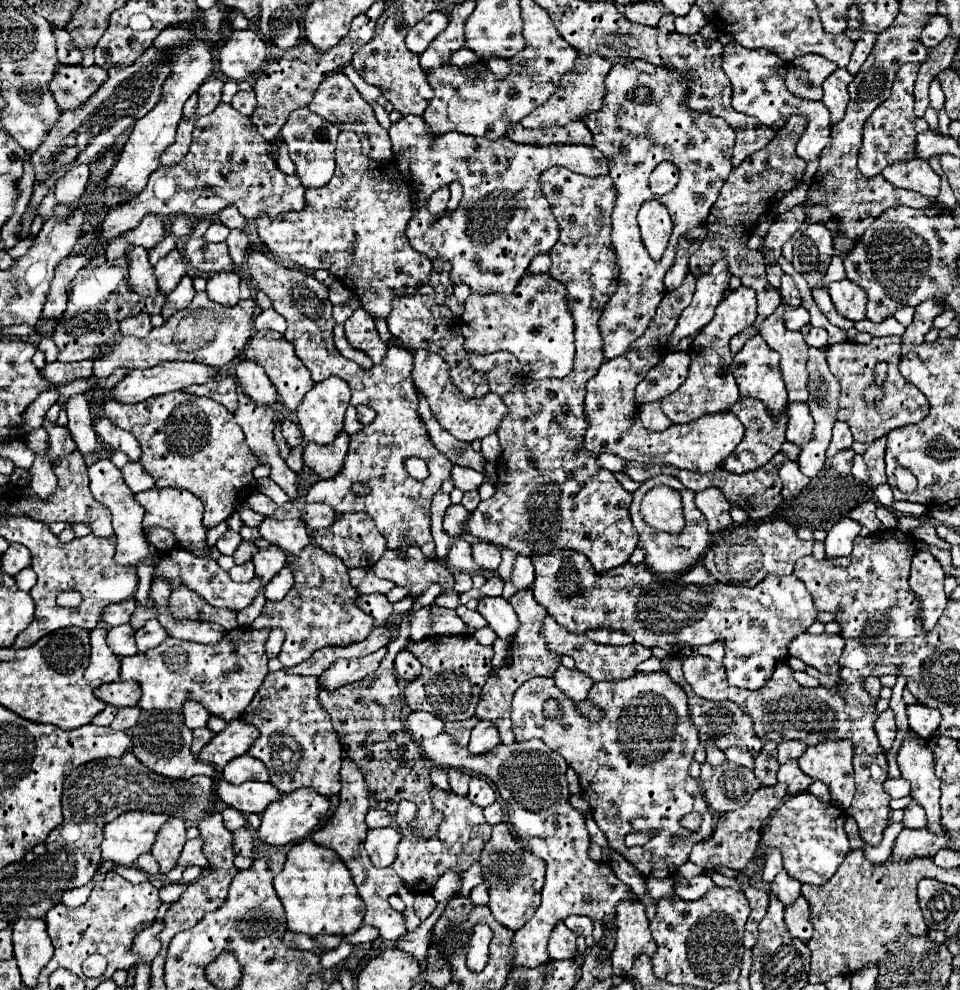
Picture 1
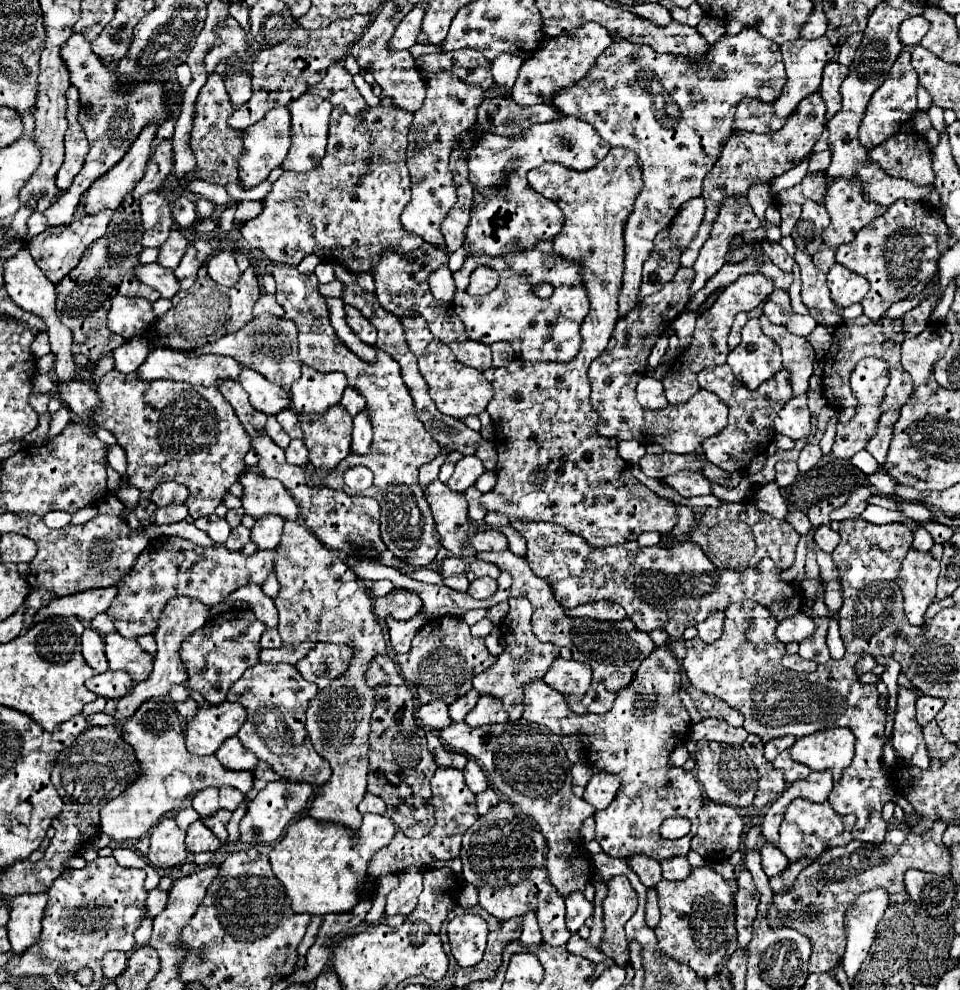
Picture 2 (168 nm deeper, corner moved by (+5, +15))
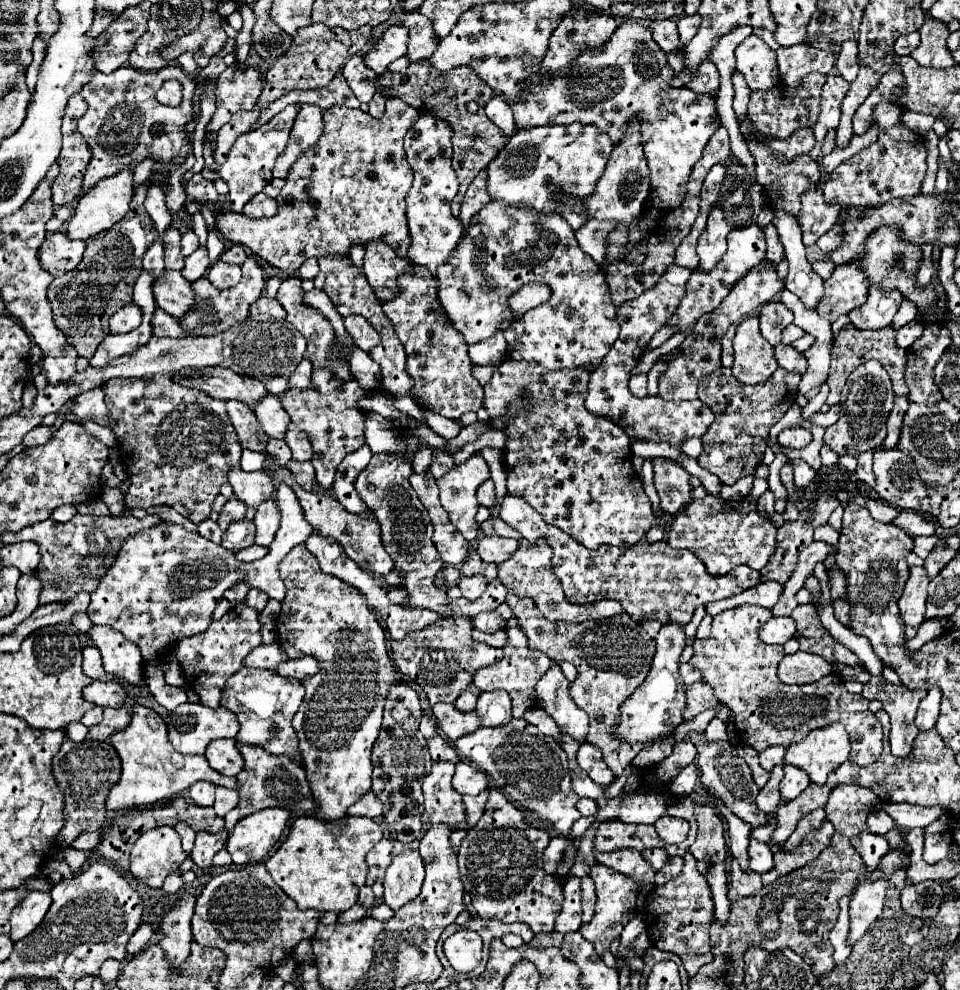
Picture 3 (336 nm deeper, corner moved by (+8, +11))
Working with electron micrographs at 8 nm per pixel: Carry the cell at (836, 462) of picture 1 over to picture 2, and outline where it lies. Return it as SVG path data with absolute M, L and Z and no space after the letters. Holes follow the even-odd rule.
M863 357L853 369L849 385L851 385L853 397L859 401L859 405L855 407L855 415L847 423L837 423L837 437L835 437L835 445L833 445L833 455L839 459L851 459L857 451L865 449L867 441L877 431L877 423L881 417L881 399L885 397L885 387L889 385L887 361L883 361L879 357Z

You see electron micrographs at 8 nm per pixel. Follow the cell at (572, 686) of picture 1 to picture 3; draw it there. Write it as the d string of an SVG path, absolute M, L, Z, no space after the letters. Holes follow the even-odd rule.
M554 665L538 681L536 693L538 705L558 723L558 727L578 743L584 743L588 733L588 715L572 701L570 681L564 677L558 665Z

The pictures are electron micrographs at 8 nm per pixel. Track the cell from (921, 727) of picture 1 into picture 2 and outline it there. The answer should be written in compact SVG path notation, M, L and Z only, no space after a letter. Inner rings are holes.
M919 697L917 701L917 723L919 725L927 725L929 721L935 719L935 715L941 711L943 707L943 701L937 699L937 697Z

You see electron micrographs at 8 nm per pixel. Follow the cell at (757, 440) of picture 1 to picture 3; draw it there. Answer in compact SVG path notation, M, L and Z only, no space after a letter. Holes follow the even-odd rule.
M726 367L702 377L698 385L698 399L714 411L716 421L702 437L704 451L698 457L700 467L714 473L724 485L734 485L740 477L752 475L762 463L770 427L786 413L798 395L798 381L800 375L788 373L780 367L766 383L760 385L740 385L740 381L736 381L732 371Z

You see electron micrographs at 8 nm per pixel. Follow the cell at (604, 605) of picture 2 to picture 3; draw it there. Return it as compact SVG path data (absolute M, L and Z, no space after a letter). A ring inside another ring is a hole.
M524 539L518 541L518 549L516 553L512 553L512 557L504 563L498 565L498 579L508 587L514 589L516 595L520 597L532 597L538 605L538 609L542 611L544 617L548 617L548 621L566 621L566 623L580 623L586 619L606 619L606 617L614 617L622 613L622 607L618 601L612 599L604 599L598 603L590 603L590 605L572 605L566 601L564 591L560 581L554 577L552 573L552 565L550 565L550 557L552 551L544 541L538 543L528 543Z

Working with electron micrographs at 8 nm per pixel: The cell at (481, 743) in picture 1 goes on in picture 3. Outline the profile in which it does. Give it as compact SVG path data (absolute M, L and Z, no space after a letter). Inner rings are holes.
M486 691L480 693L476 715L480 717L482 727L506 725L512 719L512 703L506 691Z

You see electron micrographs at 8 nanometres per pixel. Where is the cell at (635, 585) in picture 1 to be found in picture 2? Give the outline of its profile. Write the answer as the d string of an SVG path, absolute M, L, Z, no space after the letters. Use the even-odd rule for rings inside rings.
M511 521L511 525L527 539L527 563L531 565L533 573L543 577L551 589L555 599L565 607L577 607L583 603L593 601L617 601L627 611L627 617L635 623L637 629L645 633L653 629L663 629L669 633L671 639L681 639L687 627L695 627L697 623L705 621L711 611L723 611L729 603L735 601L755 601L765 605L777 621L783 621L801 611L803 591L799 585L791 585L779 579L781 569L771 561L763 559L755 567L747 567L745 571L729 571L715 567L703 549L693 541L681 541L671 545L653 545L653 547L639 547L637 541L613 545L613 547L591 547L581 535L575 535L561 525L545 523L545 521Z

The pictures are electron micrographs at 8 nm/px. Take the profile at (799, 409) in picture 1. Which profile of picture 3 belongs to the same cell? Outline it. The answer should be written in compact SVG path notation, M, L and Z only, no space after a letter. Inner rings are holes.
M800 427L784 429L784 431L778 435L778 443L784 445L784 447L790 447L790 449L802 449L802 447L806 447L810 441L812 441L812 433L806 431L806 429L800 429Z

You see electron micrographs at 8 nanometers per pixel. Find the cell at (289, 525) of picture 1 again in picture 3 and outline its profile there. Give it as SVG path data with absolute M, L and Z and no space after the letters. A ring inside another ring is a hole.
M240 467L230 469L228 473L230 485L234 489L234 495L240 497L240 501L244 501L248 507L256 509L260 503L268 501L268 497L276 497L276 485L274 481L268 477L268 473L254 471L254 473L246 473Z

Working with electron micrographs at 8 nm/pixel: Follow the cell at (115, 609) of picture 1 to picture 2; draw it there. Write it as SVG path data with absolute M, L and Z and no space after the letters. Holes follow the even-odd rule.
M107 587L107 589L91 589L91 591L83 591L83 593L73 593L67 597L57 597L53 599L49 605L45 605L43 609L39 609L39 613L35 613L35 621L45 621L49 617L77 617L81 621L91 621L95 615L105 613L107 605L111 605L111 601L115 599L115 587Z

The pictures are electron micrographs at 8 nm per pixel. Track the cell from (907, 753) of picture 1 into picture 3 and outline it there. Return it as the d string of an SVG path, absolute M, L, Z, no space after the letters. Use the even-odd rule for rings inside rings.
M872 677L862 695L866 699L878 699L884 703L884 711L890 715L890 747L892 755L906 759L914 749L918 729L914 725L916 707L926 695L924 689L906 689L904 685L892 685L884 677Z

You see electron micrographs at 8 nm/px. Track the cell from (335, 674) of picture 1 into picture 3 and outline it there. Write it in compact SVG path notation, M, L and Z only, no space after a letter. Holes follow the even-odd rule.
M306 655L306 657L300 657L300 659L288 659L288 661L280 663L274 671L284 675L284 677L294 677L298 681L304 681L304 677L312 677L320 671L320 661Z

